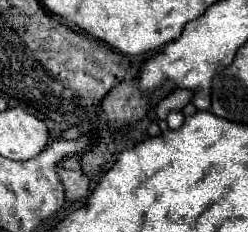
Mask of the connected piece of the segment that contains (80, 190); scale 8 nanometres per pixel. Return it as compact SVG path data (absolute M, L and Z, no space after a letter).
M67 156L57 164L57 172L61 176L61 182L65 186L65 198L67 202L75 202L89 194L89 178L81 170L81 164L77 156Z

